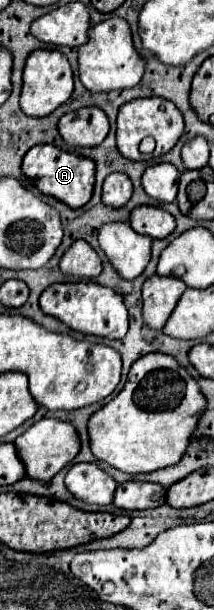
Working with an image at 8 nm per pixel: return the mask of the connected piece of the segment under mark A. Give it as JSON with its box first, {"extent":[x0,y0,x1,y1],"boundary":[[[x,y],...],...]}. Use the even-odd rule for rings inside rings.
{"extent":[23,144,95,208],"boundary":[[[43,144],[43,146],[33,146],[25,158],[23,158],[23,176],[31,180],[31,184],[47,194],[57,198],[59,202],[67,204],[69,208],[83,208],[93,192],[93,184],[95,184],[95,162],[89,158],[81,158],[69,152],[63,152],[55,146]]]}

